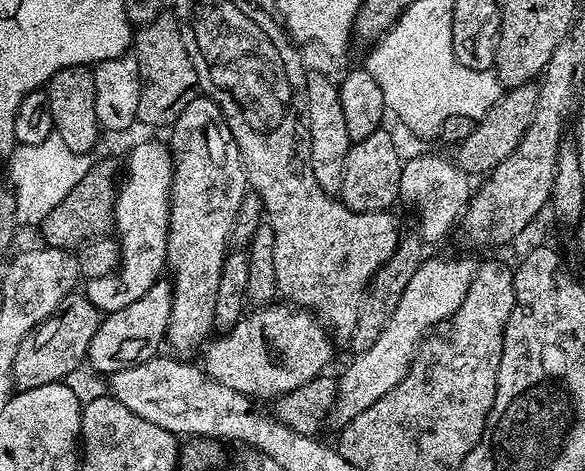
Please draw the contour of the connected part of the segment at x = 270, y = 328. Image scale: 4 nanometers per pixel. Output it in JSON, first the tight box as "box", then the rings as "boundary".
{"box":[202,301,333,400],"boundary":[[[280,301],[260,305],[253,313],[245,314],[244,318],[223,332],[221,339],[213,338],[203,348],[204,363],[202,370],[214,381],[228,385],[230,389],[238,389],[238,393],[251,397],[253,400],[275,400],[281,395],[290,393],[290,389],[298,389],[298,385],[306,385],[306,381],[316,379],[329,370],[328,362],[332,359],[333,340],[323,323],[311,311]]]}

